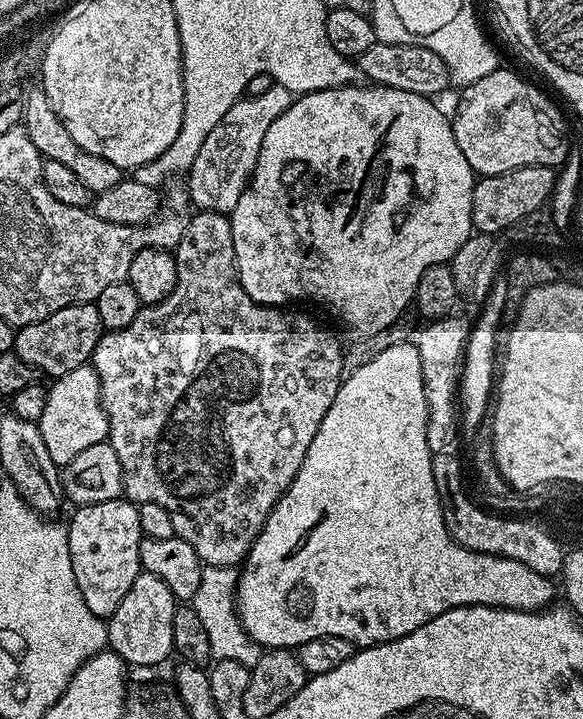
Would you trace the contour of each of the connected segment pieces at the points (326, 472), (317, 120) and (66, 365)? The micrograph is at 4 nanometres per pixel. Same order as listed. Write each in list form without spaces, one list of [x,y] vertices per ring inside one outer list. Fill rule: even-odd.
[[[401,342],[382,351],[362,369],[354,368],[349,376],[343,377],[340,389],[326,410],[326,418],[322,418],[322,426],[318,426],[318,434],[314,434],[314,442],[310,442],[310,450],[306,450],[306,458],[290,486],[282,494],[282,498],[274,506],[274,510],[266,518],[258,538],[252,549],[244,557],[242,567],[236,581],[236,610],[240,624],[247,632],[249,640],[260,645],[261,649],[286,648],[295,650],[313,638],[346,638],[353,646],[373,648],[375,644],[385,644],[391,640],[402,638],[418,626],[426,626],[438,614],[446,614],[446,610],[454,610],[462,606],[490,606],[491,608],[509,608],[519,612],[539,612],[551,605],[558,596],[556,588],[549,577],[530,570],[530,566],[522,566],[522,562],[514,562],[510,558],[491,556],[463,548],[446,530],[444,515],[440,505],[438,486],[434,482],[433,453],[430,442],[426,438],[428,429],[428,407],[426,406],[426,390],[422,386],[422,362],[418,358],[415,343]]]
[[[361,82],[296,96],[292,105],[270,122],[270,130],[262,138],[256,169],[229,215],[236,271],[252,301],[281,307],[296,300],[313,300],[329,308],[360,336],[374,335],[397,323],[396,319],[413,303],[422,274],[430,270],[428,260],[424,260],[424,248],[432,248],[432,260],[448,264],[474,232],[472,187],[478,177],[470,162],[466,162],[466,154],[458,150],[449,113],[444,113],[436,102],[410,90]],[[352,168],[376,168],[376,188],[368,196],[360,192],[356,204],[368,204],[376,192],[384,192],[388,196],[384,200],[388,212],[396,212],[392,200],[400,200],[400,212],[404,212],[404,192],[412,192],[412,220],[408,224],[424,224],[424,220],[436,220],[436,224],[424,228],[424,236],[420,232],[412,236],[412,228],[404,228],[396,216],[384,216],[384,212],[376,212],[376,220],[372,220],[372,212],[368,216],[356,216],[356,212],[348,216],[348,184],[356,184]]]
[[[75,304],[57,310],[55,314],[50,314],[50,318],[42,318],[42,322],[16,329],[14,351],[22,362],[30,362],[30,366],[37,368],[45,377],[55,378],[70,374],[70,370],[89,363],[105,331],[95,304]]]

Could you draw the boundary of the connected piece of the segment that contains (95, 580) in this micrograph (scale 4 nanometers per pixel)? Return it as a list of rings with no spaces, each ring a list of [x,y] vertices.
[[[117,498],[110,502],[81,504],[75,511],[72,521],[66,524],[74,578],[86,606],[90,606],[90,614],[107,618],[118,610],[118,602],[126,598],[126,590],[130,590],[134,578],[142,571],[138,507],[127,498]]]

